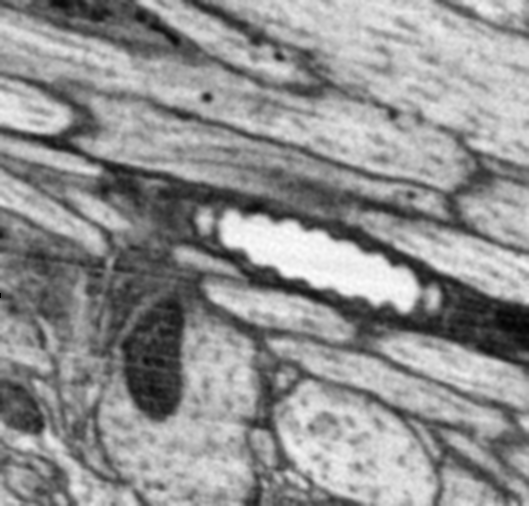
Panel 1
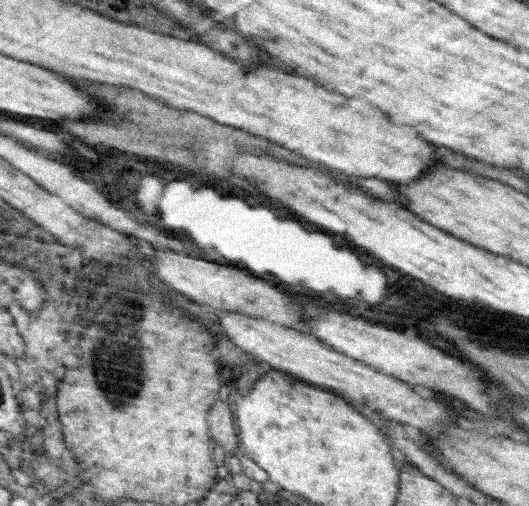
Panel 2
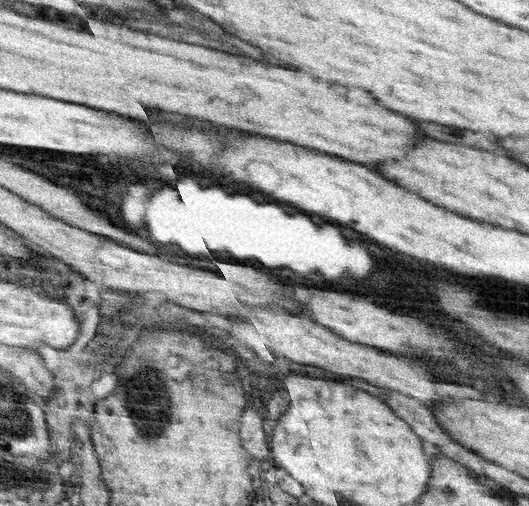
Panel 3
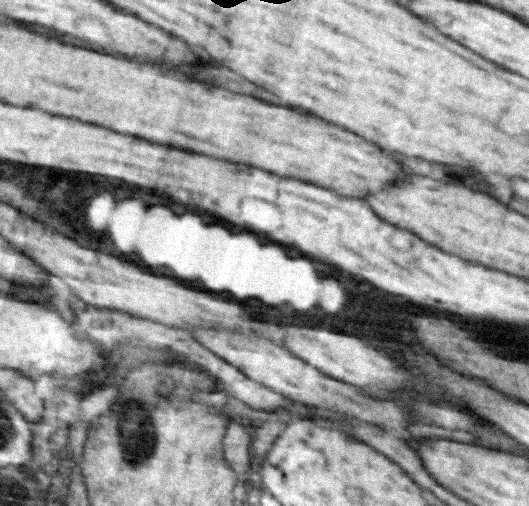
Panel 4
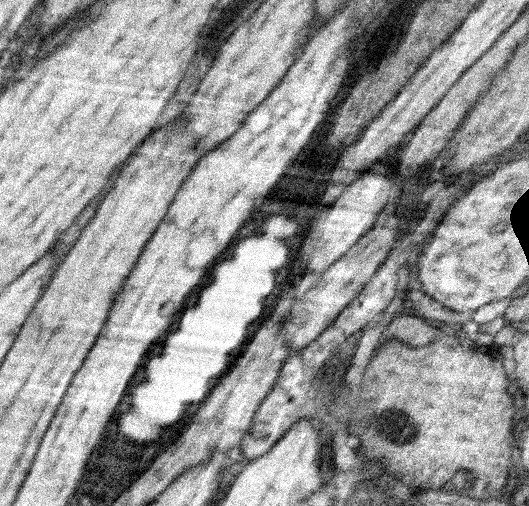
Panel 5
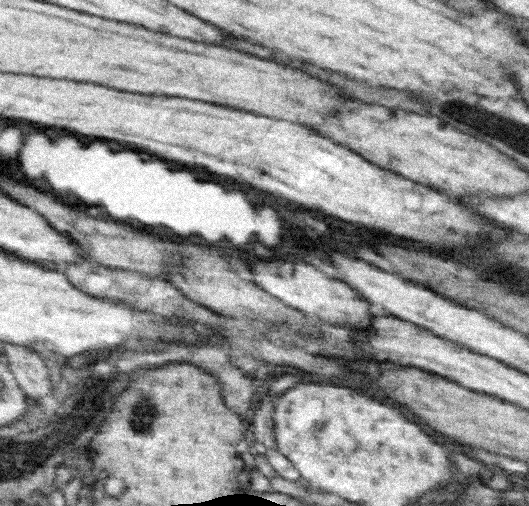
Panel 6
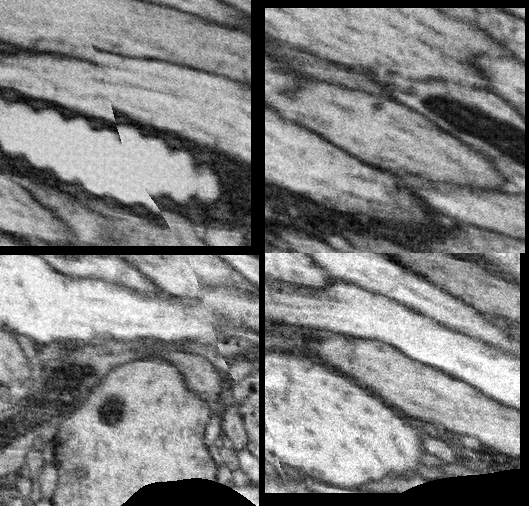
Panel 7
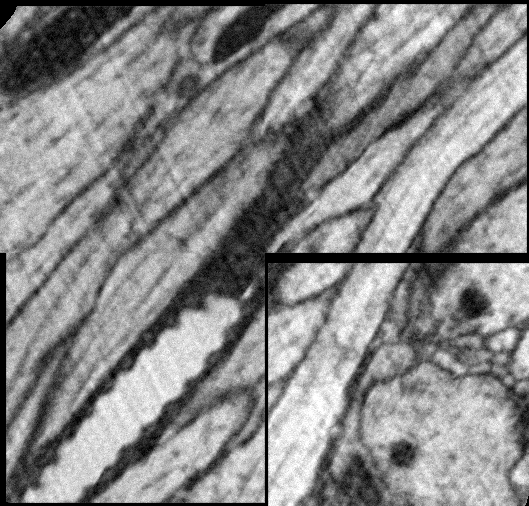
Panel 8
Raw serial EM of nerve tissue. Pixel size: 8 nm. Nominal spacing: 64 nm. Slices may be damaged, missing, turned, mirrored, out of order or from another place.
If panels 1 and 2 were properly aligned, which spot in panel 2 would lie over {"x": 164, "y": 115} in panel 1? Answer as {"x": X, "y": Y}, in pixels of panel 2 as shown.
{"x": 142, "y": 99}

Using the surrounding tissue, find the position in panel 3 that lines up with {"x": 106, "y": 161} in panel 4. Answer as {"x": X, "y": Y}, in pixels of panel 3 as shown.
{"x": 112, "y": 143}

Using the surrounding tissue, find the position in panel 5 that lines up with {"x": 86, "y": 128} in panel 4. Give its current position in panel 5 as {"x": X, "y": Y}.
{"x": 73, "y": 398}

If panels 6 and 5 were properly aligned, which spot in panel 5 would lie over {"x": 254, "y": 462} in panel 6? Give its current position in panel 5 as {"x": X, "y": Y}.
{"x": 481, "y": 338}

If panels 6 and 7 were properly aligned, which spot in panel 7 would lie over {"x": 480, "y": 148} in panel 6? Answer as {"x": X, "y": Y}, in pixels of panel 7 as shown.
{"x": 463, "y": 146}

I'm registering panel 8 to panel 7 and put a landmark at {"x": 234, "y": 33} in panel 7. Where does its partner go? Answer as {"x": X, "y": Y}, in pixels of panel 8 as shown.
{"x": 101, "y": 213}

